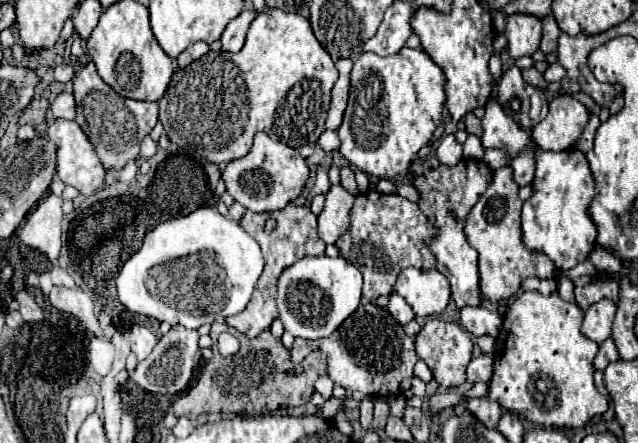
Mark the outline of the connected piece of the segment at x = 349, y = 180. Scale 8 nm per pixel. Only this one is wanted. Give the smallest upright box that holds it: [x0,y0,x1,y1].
[341,166,359,196]

